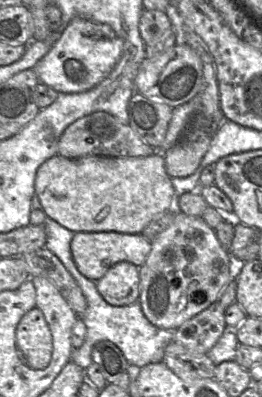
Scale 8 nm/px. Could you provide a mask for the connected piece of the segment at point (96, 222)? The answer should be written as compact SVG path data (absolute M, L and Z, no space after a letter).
M161 152L144 157L85 155L65 158L55 154L38 167L34 179L34 193L45 215L74 233L112 231L140 234L155 217L175 206L175 190Z

